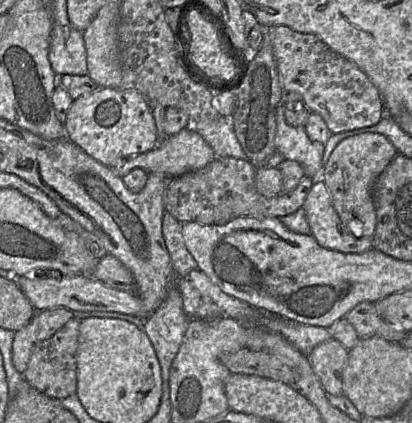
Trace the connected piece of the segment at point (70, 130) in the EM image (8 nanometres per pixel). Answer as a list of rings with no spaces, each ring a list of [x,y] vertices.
[[[99,87],[73,100],[65,125],[66,137],[101,164],[114,168],[158,145],[154,116],[147,99],[135,89]]]

